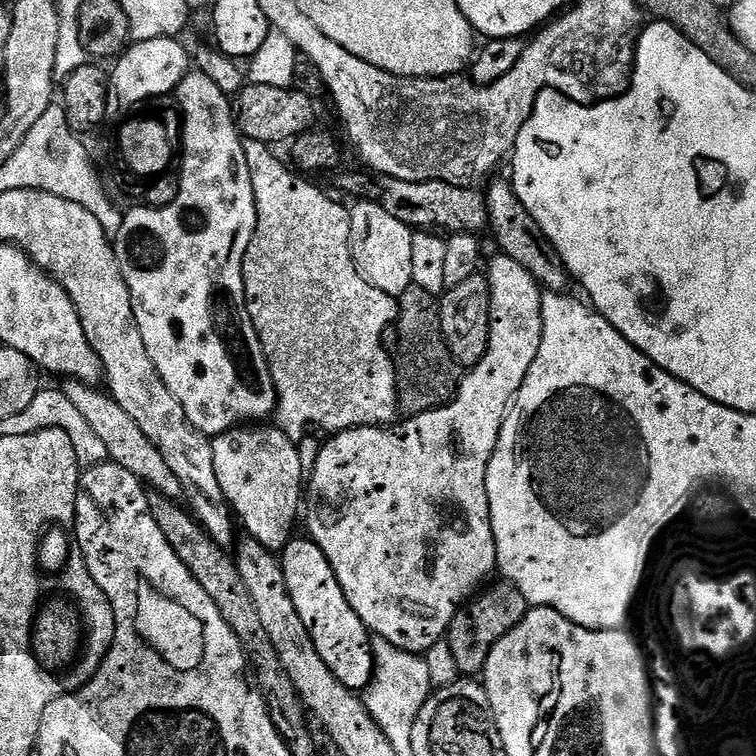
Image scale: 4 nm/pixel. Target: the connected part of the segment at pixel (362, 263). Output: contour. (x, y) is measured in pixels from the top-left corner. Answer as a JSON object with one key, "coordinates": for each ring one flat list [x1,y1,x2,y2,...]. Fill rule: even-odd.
{"coordinates":[[356,202,353,205,348,217,350,218,350,250,354,266,358,274,362,274,362,278,370,282,370,286,374,286,374,290,382,290,382,294,399,298,405,290,413,287,414,269,410,267,413,229,398,222,398,218,386,214,382,206,367,202]]}

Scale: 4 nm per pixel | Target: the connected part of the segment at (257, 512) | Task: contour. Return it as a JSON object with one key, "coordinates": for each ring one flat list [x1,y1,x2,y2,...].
{"coordinates":[[244,426,224,432,212,440,214,454,215,476,222,492,233,508,241,527,247,535,261,542,268,549,280,552,293,537,292,528,298,514,302,496,304,471,301,466,299,445,289,439,279,428,264,428,268,426]]}

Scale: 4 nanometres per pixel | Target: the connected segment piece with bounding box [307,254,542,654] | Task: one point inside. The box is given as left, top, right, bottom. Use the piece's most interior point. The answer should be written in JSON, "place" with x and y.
{"place":[402,514]}

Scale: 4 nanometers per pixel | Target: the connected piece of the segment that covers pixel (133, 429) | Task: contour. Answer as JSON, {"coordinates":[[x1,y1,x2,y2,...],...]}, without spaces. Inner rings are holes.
{"coordinates":[[65,379,62,384,66,398,70,398,71,404,80,411,82,418,86,418,94,434,98,434,98,439,106,445,108,460,122,466,124,470,129,470,130,474,134,474,141,484,151,491,160,492,163,496,179,501,183,497,184,486,170,466,167,466,161,451,146,438,134,418,118,405,116,399,105,391,99,392,100,390,96,386,81,384,78,380]]}

